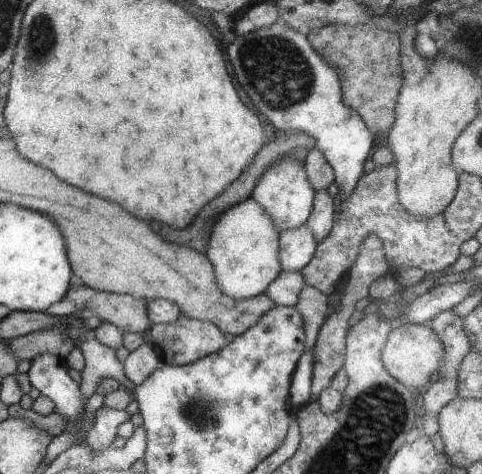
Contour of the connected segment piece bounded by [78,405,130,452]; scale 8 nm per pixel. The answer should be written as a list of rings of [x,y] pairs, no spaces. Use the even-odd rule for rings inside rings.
[[[101,405],[93,414],[93,426],[85,432],[85,438],[79,440],[79,444],[85,444],[91,448],[91,452],[103,452],[112,446],[117,438],[119,424],[129,420],[130,415],[125,410],[111,410]]]

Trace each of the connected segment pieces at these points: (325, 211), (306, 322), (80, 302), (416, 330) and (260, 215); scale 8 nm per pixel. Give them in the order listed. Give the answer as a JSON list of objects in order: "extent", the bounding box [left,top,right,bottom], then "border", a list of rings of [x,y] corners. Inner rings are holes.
[{"extent":[304,189,334,244],"border":[[[331,189],[317,190],[315,200],[312,202],[311,216],[304,222],[305,226],[311,228],[315,244],[319,244],[329,234],[334,222],[332,193]]]},{"extent":[294,285,327,350],"border":[[[303,285],[299,296],[297,296],[297,304],[294,307],[301,314],[301,318],[303,318],[304,350],[313,348],[318,330],[324,322],[326,306],[327,298],[324,294],[317,292],[311,286]]]},{"extent":[47,285,151,334],"border":[[[81,285],[74,288],[65,294],[65,298],[55,304],[53,308],[47,310],[47,314],[73,314],[75,310],[81,310],[87,315],[99,317],[103,321],[110,322],[125,332],[137,332],[137,334],[143,334],[143,332],[149,329],[151,322],[147,318],[147,311],[145,310],[147,301],[142,298],[135,298],[131,295],[110,293],[107,291],[98,291],[87,285]]]},{"extent":[381,322,444,392],"border":[[[410,322],[399,328],[392,328],[388,340],[385,341],[381,359],[388,373],[397,379],[397,382],[421,392],[430,382],[429,377],[444,365],[444,354],[444,343],[437,338],[437,334],[433,334],[433,330],[422,324],[415,325]]]},{"extent":[204,196,282,299],"border":[[[251,196],[221,212],[211,228],[204,253],[212,263],[221,291],[235,299],[264,293],[282,271],[279,240],[280,228],[268,211]]]}]

